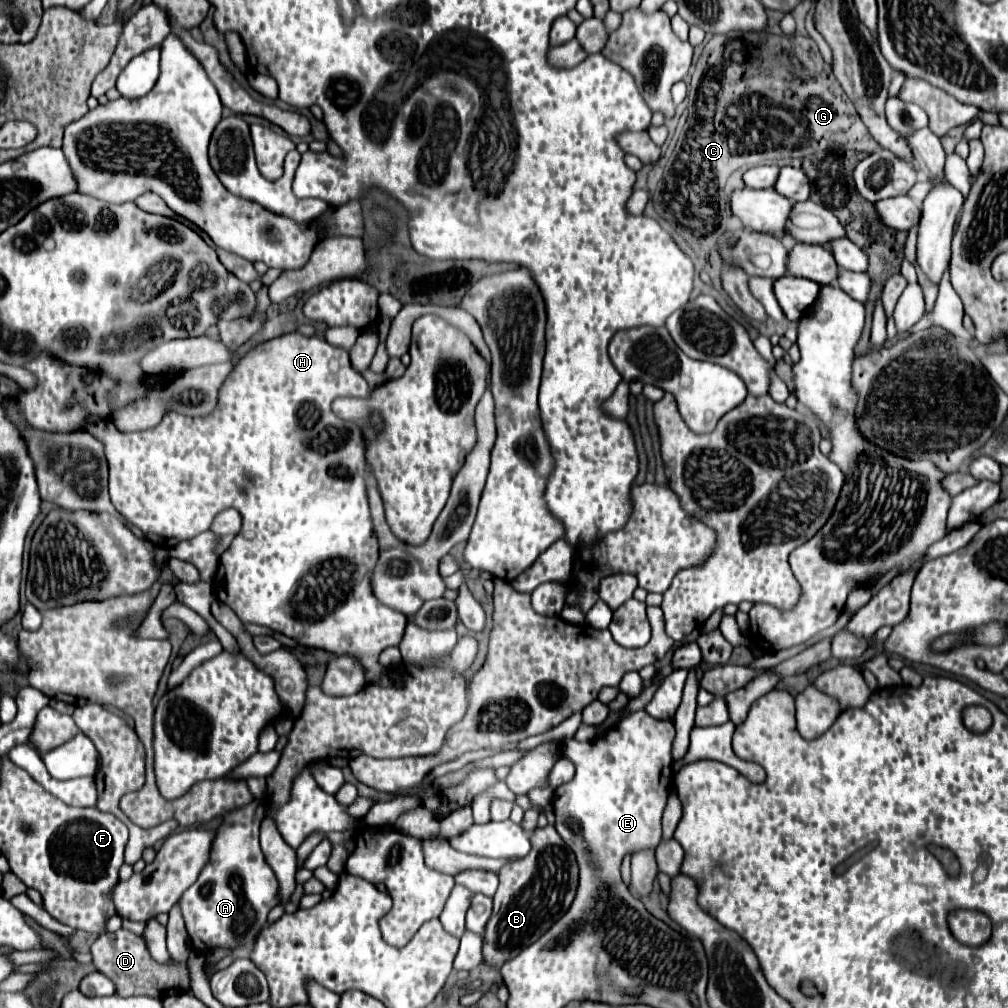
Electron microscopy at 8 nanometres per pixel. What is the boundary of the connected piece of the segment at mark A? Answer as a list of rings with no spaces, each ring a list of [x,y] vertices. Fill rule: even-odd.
[[[261,800],[251,802],[249,806],[235,810],[229,814],[231,822],[223,824],[219,828],[219,834],[215,836],[215,844],[211,848],[211,860],[207,868],[199,874],[197,882],[183,892],[179,900],[179,908],[189,932],[191,948],[197,952],[209,952],[213,948],[233,948],[235,952],[241,952],[245,948],[251,948],[257,934],[267,924],[267,914],[271,908],[277,906],[277,878],[269,864],[265,862],[265,856],[259,848],[259,826],[261,816],[265,816],[265,806]]]

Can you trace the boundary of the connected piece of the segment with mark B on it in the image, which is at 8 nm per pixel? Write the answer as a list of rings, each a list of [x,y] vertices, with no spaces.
[[[555,826],[537,828],[531,836],[531,852],[523,860],[509,862],[499,872],[499,890],[493,896],[493,914],[487,922],[483,944],[483,956],[489,966],[503,966],[515,958],[521,948],[533,944],[535,938],[563,916],[575,898],[577,872],[575,856],[571,848],[563,844]]]

